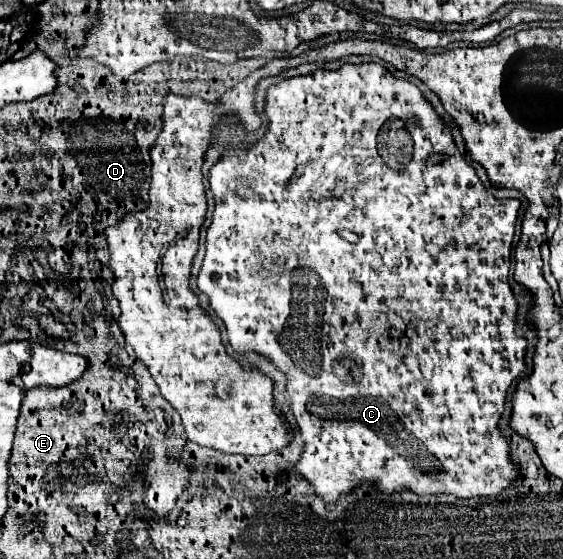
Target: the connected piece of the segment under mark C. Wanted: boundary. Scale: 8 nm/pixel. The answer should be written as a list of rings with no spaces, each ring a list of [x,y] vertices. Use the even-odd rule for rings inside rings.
[[[377,62],[343,64],[339,70],[315,70],[313,74],[285,78],[267,88],[261,116],[269,122],[265,136],[247,148],[229,142],[219,162],[209,168],[209,188],[213,192],[215,210],[207,228],[205,258],[197,274],[197,286],[209,296],[211,308],[223,320],[227,342],[237,352],[255,352],[271,360],[275,368],[287,376],[285,398],[305,442],[303,454],[299,462],[293,464],[293,470],[307,478],[327,504],[335,504],[359,484],[373,484],[377,492],[383,494],[403,490],[425,490],[427,494],[427,490],[431,490],[431,494],[453,494],[457,498],[497,496],[511,488],[521,470],[519,464],[511,460],[509,440],[503,436],[499,424],[505,410],[507,388],[525,372],[527,338],[515,330],[519,306],[508,282],[513,234],[521,202],[515,198],[493,198],[481,184],[473,166],[461,156],[453,142],[451,128],[423,92],[409,80],[391,76],[391,72]],[[335,230],[349,230],[357,240],[347,240],[345,232]]]

